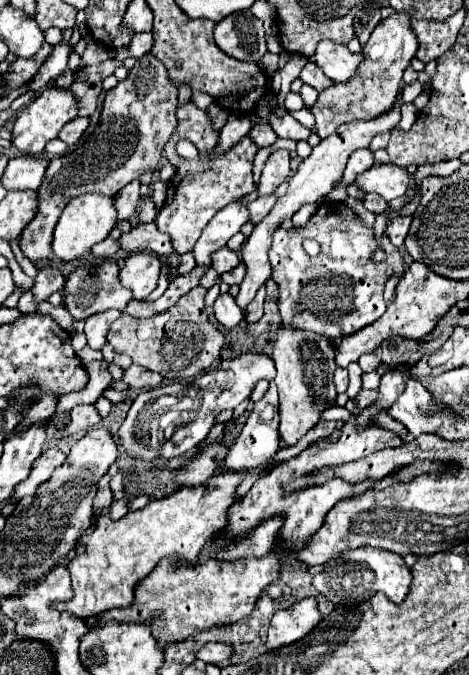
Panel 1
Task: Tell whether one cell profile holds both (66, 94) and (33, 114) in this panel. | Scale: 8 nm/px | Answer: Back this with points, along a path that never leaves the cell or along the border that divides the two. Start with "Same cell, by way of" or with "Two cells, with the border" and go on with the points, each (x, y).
Same cell, by way of (48, 107)

